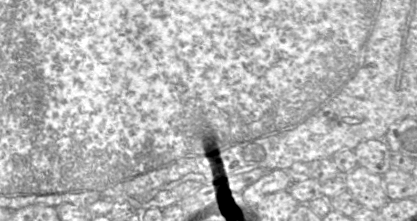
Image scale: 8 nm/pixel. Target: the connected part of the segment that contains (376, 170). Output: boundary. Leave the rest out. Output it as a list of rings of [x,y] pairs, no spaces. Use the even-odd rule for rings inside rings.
[[[384,139],[362,141],[353,151],[356,155],[358,165],[365,167],[374,174],[384,175],[392,168],[392,151]]]

